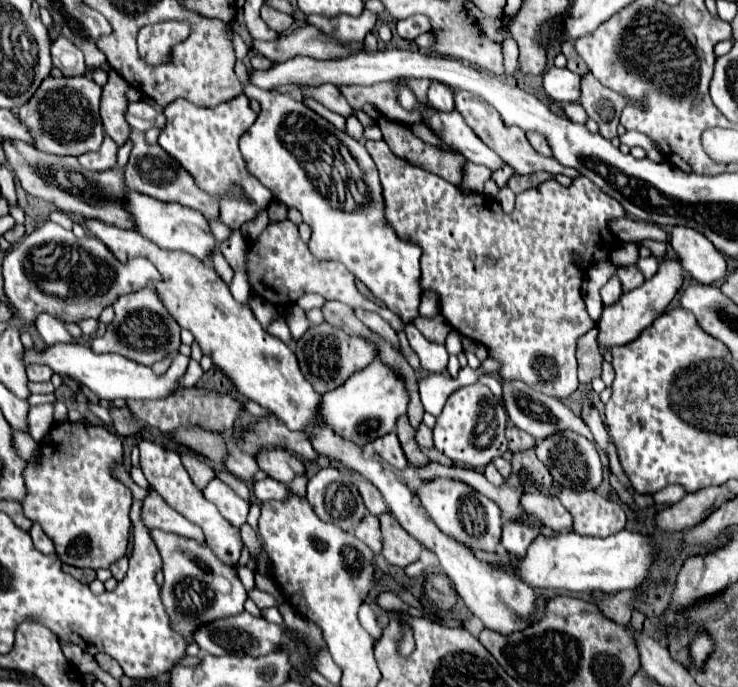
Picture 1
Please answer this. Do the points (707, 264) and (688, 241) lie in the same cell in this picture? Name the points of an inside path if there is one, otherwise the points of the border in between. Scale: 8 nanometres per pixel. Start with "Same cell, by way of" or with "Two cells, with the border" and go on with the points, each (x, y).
Same cell, by way of (694, 255)

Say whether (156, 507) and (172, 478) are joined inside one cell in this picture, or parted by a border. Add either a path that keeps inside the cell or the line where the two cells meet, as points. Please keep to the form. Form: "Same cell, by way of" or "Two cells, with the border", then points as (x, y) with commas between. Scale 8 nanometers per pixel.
Two cells, with the border (150, 487), (164, 499), (168, 506), (174, 508), (184, 518), (196, 523), (202, 529), (205, 536), (204, 544)

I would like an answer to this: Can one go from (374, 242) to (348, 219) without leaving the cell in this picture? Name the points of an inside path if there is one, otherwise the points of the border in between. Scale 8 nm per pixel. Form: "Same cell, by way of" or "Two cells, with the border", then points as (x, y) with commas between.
Same cell, by way of (361, 227)

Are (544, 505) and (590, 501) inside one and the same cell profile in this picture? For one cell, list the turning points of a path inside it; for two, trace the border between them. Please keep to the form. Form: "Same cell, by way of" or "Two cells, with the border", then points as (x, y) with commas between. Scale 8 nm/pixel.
Two cells, with the border (559, 493), (560, 501), (570, 511), (570, 514), (572, 514), (573, 516), (572, 529)

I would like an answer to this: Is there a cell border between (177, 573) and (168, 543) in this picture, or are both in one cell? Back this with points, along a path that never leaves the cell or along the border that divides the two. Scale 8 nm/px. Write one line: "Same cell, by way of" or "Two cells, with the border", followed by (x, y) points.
Same cell, by way of (166, 558)

